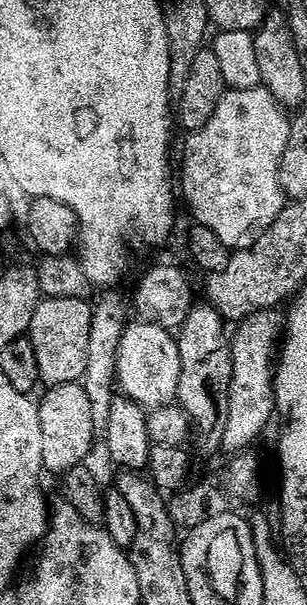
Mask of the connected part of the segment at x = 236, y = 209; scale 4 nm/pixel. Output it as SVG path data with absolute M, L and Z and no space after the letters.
M263 85L254 89L225 90L210 121L191 132L184 143L184 168L180 171L180 179L178 175L178 183L184 186L184 199L196 218L193 220L201 227L214 229L220 240L229 245L235 245L251 227L259 228L274 222L286 206L278 169L291 128L289 116Z

